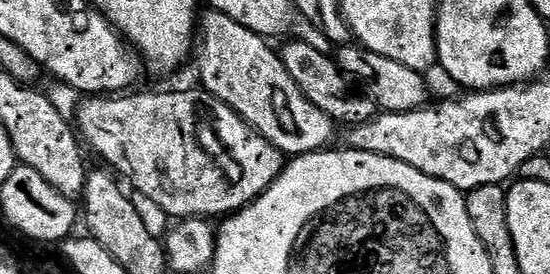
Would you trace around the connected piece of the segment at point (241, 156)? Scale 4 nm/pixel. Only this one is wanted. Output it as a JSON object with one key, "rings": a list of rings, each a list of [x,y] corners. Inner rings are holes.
{"rings":[[[147,91],[144,95],[135,94],[84,98],[79,107],[77,131],[82,142],[90,150],[92,147],[108,163],[104,163],[108,168],[114,169],[120,176],[127,175],[126,182],[131,182],[136,192],[155,201],[168,217],[179,221],[215,217],[211,215],[226,217],[252,203],[282,173],[285,166],[283,152],[265,141],[265,137],[258,135],[242,117],[233,113],[229,105],[217,101],[217,97],[208,91]]]}

